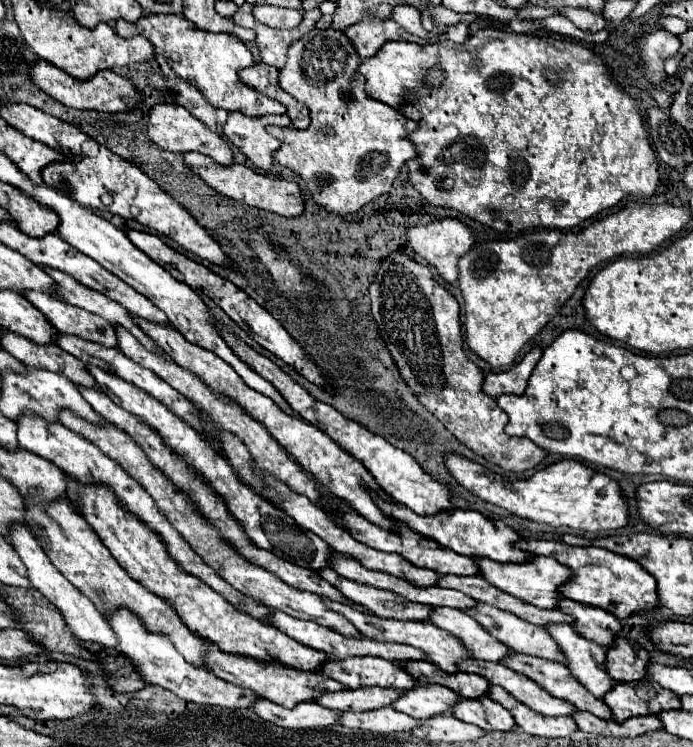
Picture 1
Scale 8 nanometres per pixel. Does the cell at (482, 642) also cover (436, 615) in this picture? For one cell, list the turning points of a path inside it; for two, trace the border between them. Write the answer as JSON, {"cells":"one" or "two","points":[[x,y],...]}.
{"cells":"one","points":[[455,622]]}

